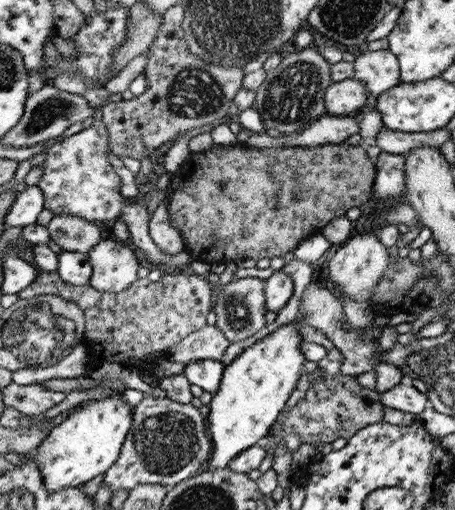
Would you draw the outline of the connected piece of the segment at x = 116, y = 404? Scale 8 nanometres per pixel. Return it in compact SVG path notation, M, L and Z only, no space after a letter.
M120 393L108 396L103 400L86 400L86 402L78 404L69 412L70 415L66 419L62 420L58 426L52 427L48 436L34 450L32 456L38 468L43 471L48 491L62 491L70 487L82 488L86 482L98 474L110 470L118 462L119 456L122 454L123 443L126 442L127 434L131 432L134 422L134 410L130 404L126 404L126 400Z

